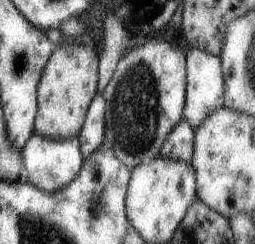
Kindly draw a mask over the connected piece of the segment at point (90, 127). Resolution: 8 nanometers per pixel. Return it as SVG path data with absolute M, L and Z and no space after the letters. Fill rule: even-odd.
M95 91L82 120L81 128L76 134L84 157L89 156L103 142L104 108L103 95Z

